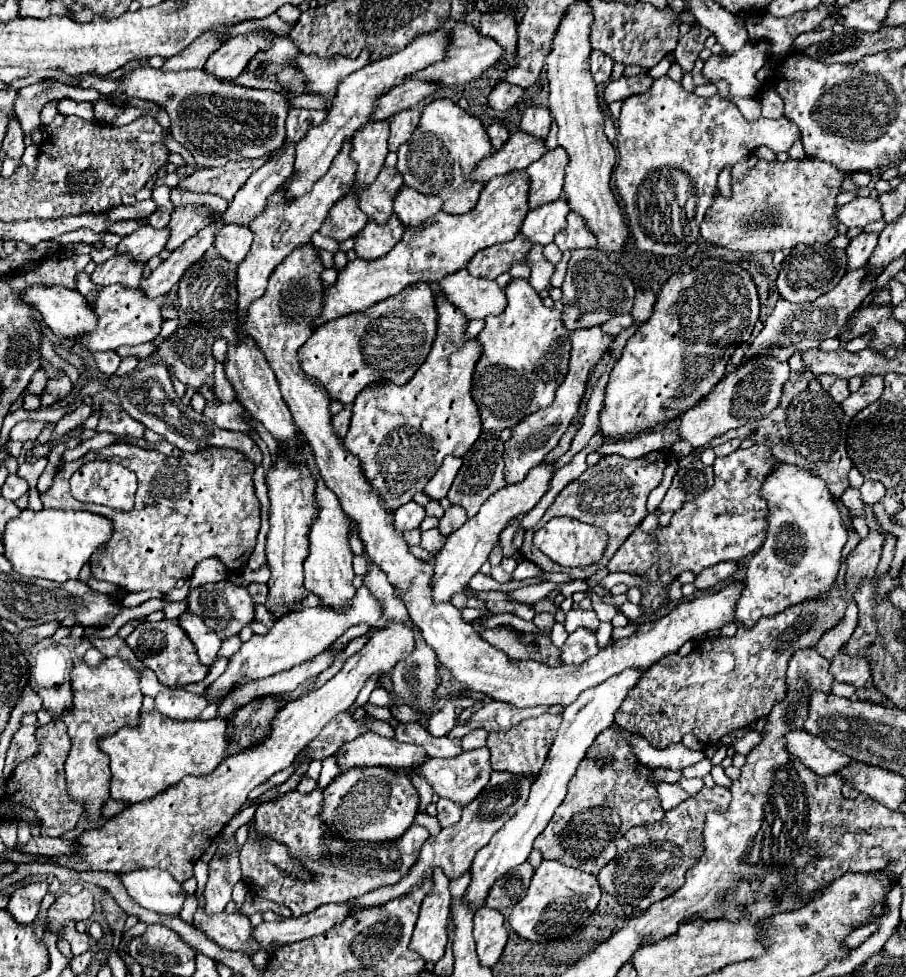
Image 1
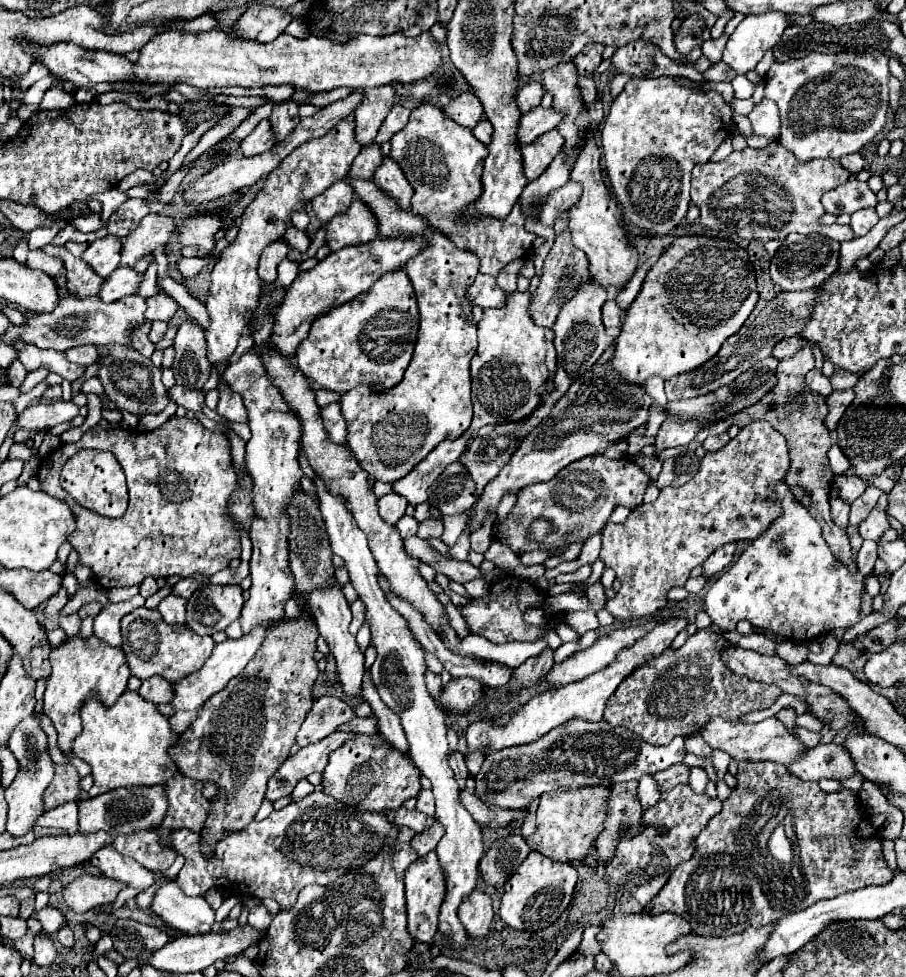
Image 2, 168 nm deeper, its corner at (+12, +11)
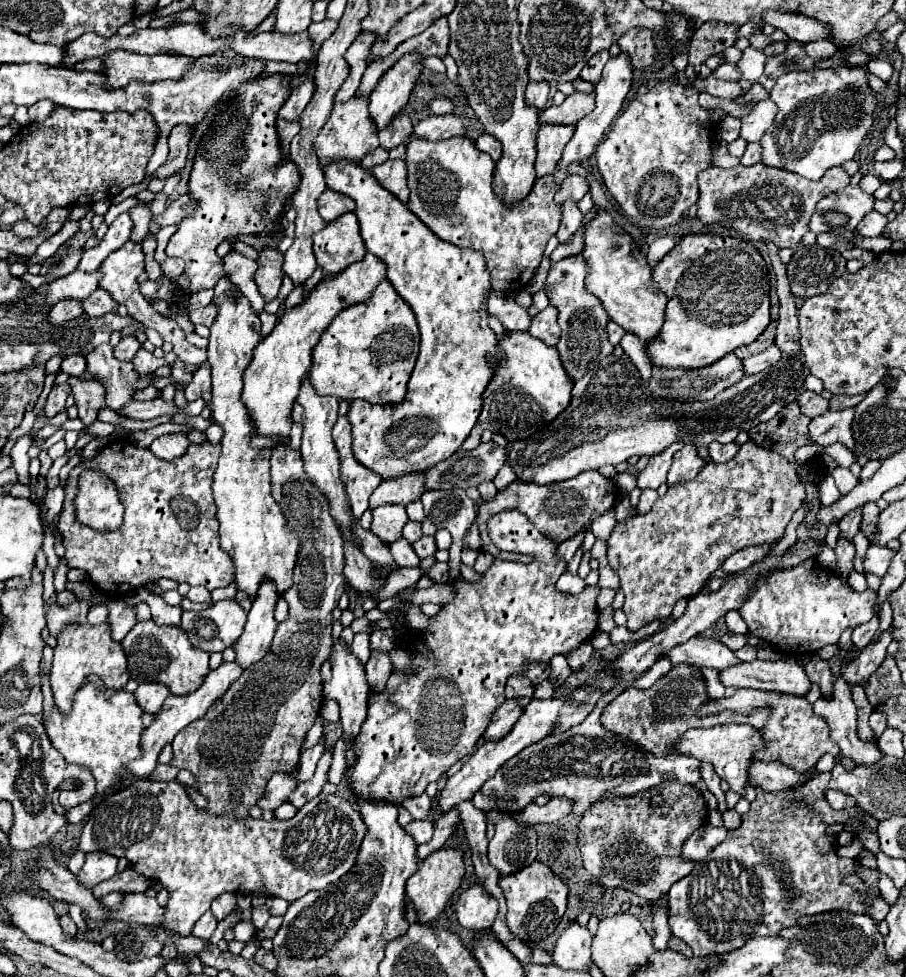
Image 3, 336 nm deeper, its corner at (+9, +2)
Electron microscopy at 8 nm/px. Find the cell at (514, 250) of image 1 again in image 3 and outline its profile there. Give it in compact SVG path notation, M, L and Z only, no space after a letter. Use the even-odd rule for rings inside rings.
M456 136L440 142L428 142L426 138L412 138L406 146L406 164L408 164L408 188L410 200L408 208L444 242L452 242L456 246L480 250L486 256L486 264L490 270L490 282L494 290L512 290L518 282L528 282L536 268L542 262L542 252L546 242L556 234L560 226L560 208L554 204L554 194L558 186L552 182L552 176L538 178L530 196L514 208L506 208L500 198L492 192L492 170L494 162L476 148L476 144L466 136Z

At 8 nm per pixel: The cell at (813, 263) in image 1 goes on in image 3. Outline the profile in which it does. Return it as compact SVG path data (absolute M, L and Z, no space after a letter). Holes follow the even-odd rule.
M818 244L800 246L788 266L790 292L796 298L810 298L828 290L828 286L846 272L846 260L840 252L822 248Z

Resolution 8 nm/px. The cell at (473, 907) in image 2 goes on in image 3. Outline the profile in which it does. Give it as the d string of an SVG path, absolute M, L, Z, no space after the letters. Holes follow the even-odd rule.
M480 884L464 890L456 902L456 914L462 928L482 932L492 926L498 912L498 902L484 892Z

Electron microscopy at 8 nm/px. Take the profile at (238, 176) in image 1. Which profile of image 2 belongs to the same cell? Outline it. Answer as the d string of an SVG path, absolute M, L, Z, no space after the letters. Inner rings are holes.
M265 119L261 121L243 141L241 141L241 151L245 157L253 157L259 153L269 151L275 145L275 137L271 133L271 123Z

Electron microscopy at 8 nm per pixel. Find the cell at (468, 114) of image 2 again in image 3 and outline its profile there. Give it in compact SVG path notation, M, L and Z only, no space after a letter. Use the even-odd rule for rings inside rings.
M444 114L444 116L428 116L420 120L414 126L412 136L428 138L428 140L444 140L444 138L464 136L464 134L466 134L464 118L458 114Z

